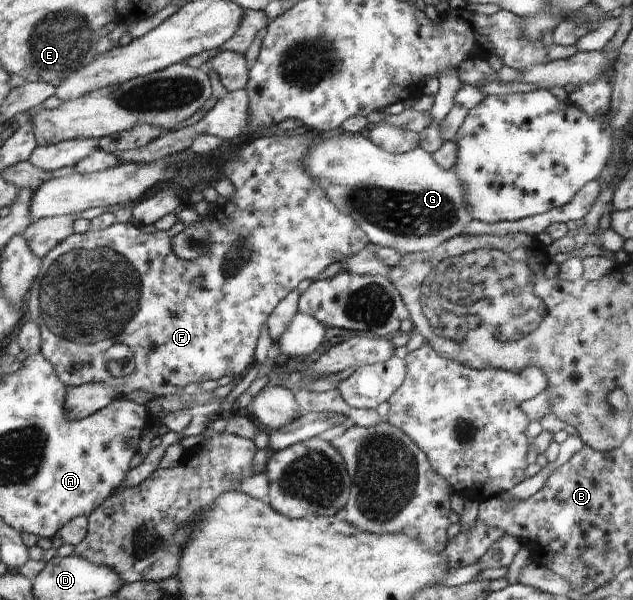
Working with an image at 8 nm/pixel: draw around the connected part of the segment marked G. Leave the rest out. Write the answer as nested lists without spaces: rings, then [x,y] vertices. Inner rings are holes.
[[[365,132],[343,133],[327,138],[314,133],[313,141],[315,143],[304,160],[305,171],[325,190],[341,213],[355,219],[357,225],[368,234],[369,241],[377,247],[396,249],[401,255],[428,252],[444,241],[463,234],[465,228],[472,223],[473,216],[469,211],[460,174],[453,171],[453,168],[446,170],[437,165],[432,153],[420,145],[409,153],[389,153],[368,138]]]

